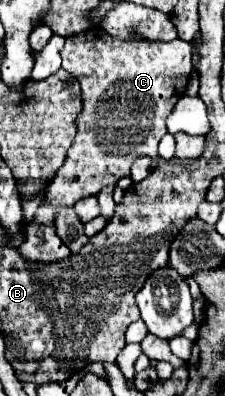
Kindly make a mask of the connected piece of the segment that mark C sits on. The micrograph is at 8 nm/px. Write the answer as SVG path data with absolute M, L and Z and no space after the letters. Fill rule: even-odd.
M92 27L82 35L66 37L66 43L60 51L62 67L80 81L82 89L82 113L76 121L80 121L80 139L70 145L64 165L56 171L52 183L48 185L46 201L38 207L34 220L25 228L26 243L18 247L24 259L30 261L60 261L70 255L70 249L54 235L52 223L54 214L62 207L73 207L80 199L97 195L104 185L116 185L122 177L130 177L130 167L136 157L150 157L152 171L158 167L158 143L166 135L166 115L170 115L170 107L186 93L186 85L192 73L192 45L174 39L174 41L146 41L140 37L120 39L112 37L102 27Z

